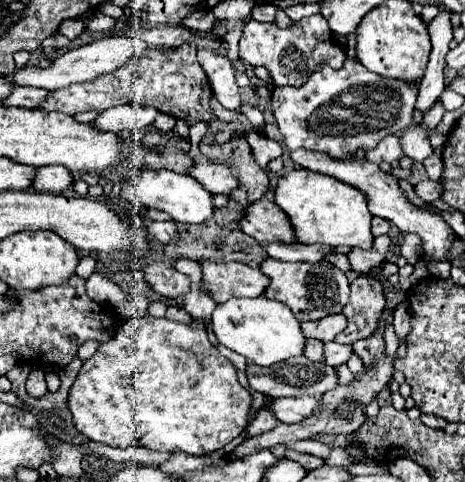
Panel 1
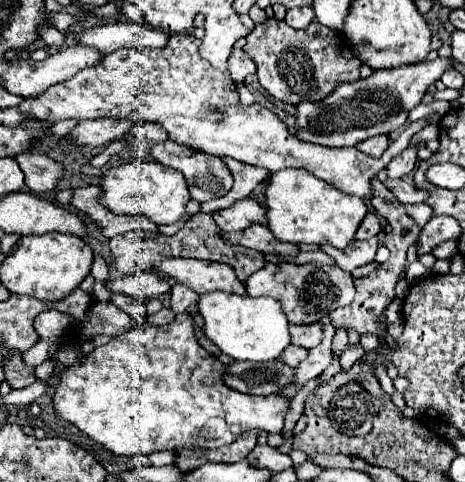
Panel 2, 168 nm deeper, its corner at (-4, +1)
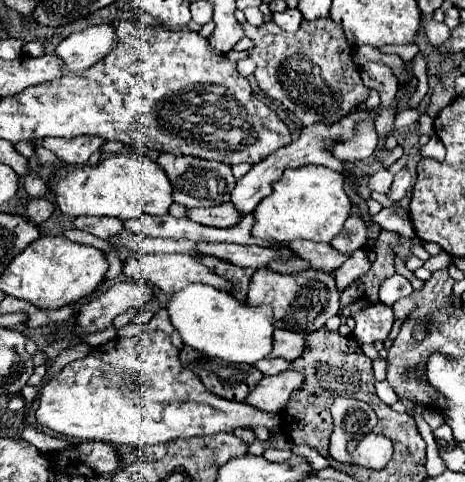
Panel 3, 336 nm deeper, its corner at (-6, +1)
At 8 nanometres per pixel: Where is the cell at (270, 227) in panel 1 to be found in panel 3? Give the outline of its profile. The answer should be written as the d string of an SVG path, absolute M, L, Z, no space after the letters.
M224 202L220 206L212 206L212 208L190 208L188 218L196 220L204 226L230 228L240 222L242 214L236 210L236 206L232 202Z

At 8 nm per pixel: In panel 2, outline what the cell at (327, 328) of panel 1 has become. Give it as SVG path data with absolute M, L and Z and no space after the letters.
M320 322L308 324L308 326L290 326L290 344L302 346L302 348L314 348L322 340L322 328Z

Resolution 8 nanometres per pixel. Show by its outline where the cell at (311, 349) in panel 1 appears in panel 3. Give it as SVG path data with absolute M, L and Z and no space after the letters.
M264 358L264 360L256 362L256 368L260 368L260 372L264 372L266 376L272 376L272 374L280 374L282 370L288 370L290 368L290 360L284 360L284 358Z

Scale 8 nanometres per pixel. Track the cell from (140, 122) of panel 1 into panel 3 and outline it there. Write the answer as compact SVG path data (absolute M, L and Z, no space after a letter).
M74 136L74 138L44 138L42 146L52 150L60 162L70 166L84 166L88 158L102 150L106 144L100 136Z

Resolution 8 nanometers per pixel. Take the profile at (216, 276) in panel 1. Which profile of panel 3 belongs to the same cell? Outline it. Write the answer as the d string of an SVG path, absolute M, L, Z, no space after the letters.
M134 254L126 264L124 264L124 270L122 270L128 278L132 280L138 280L138 282L146 282L150 286L156 286L160 288L162 292L166 294L176 294L180 292L182 288L190 286L190 284L196 284L196 282L202 282L202 284L210 284L210 286L216 286L218 290L226 290L230 292L232 290L232 282L226 280L226 278L220 278L216 272L208 270L204 264L200 264L198 260L194 260L192 256L188 254Z

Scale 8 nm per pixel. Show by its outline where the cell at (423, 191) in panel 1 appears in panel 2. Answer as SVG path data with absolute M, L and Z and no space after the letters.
M384 180L386 188L392 190L394 198L398 198L398 202L402 204L418 204L424 202L428 198L428 194L424 190L418 190L414 184L408 184L406 180Z

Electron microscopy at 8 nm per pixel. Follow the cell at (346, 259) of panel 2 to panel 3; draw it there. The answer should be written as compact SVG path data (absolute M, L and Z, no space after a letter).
M292 240L288 244L302 260L306 260L312 268L320 268L326 272L334 272L338 266L342 266L350 254L342 254L334 250L332 244L326 242L310 242L310 240Z

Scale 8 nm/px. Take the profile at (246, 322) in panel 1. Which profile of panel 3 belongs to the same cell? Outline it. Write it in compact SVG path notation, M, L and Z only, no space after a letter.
M192 284L174 294L168 302L168 312L174 328L180 332L184 344L226 362L256 364L258 360L270 356L272 336L274 336L274 308L248 306L238 302L232 294L206 284Z

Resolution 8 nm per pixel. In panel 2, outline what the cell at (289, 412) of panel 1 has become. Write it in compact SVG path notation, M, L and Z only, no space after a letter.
M178 314L168 326L164 328L156 328L156 326L140 326L140 328L134 328L130 332L124 332L116 338L112 338L108 344L102 344L102 346L96 346L88 356L84 356L78 364L72 364L72 366L66 366L62 372L60 372L60 382L56 386L56 392L54 392L54 412L58 418L74 424L82 434L90 436L94 442L102 444L104 448L112 450L114 454L118 456L136 456L136 454L152 454L152 452L158 452L158 450L176 450L176 448L220 448L220 446L226 446L230 442L234 442L240 434L244 434L246 430L264 430L264 432L282 432L284 428L284 416L288 414L288 400L286 398L280 398L280 396L266 396L266 398L258 398L258 396L250 396L250 394L242 394L242 392L236 392L232 388L228 388L224 384L224 364L220 360L216 360L214 356L210 356L204 348L200 348L196 336L194 336L194 324L192 324L192 316L190 314Z

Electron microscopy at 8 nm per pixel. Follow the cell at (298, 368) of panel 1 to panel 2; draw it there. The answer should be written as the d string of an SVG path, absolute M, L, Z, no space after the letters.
M238 362L226 364L224 382L232 390L254 396L276 394L278 388L292 380L294 368L280 362Z

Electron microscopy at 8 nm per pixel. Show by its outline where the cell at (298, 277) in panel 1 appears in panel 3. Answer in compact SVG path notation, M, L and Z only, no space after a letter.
M270 268L256 270L250 280L248 304L274 306L274 326L284 330L296 330L302 334L310 334L320 330L324 322L338 314L340 310L340 292L336 280L322 270L304 270L302 274L280 274Z

